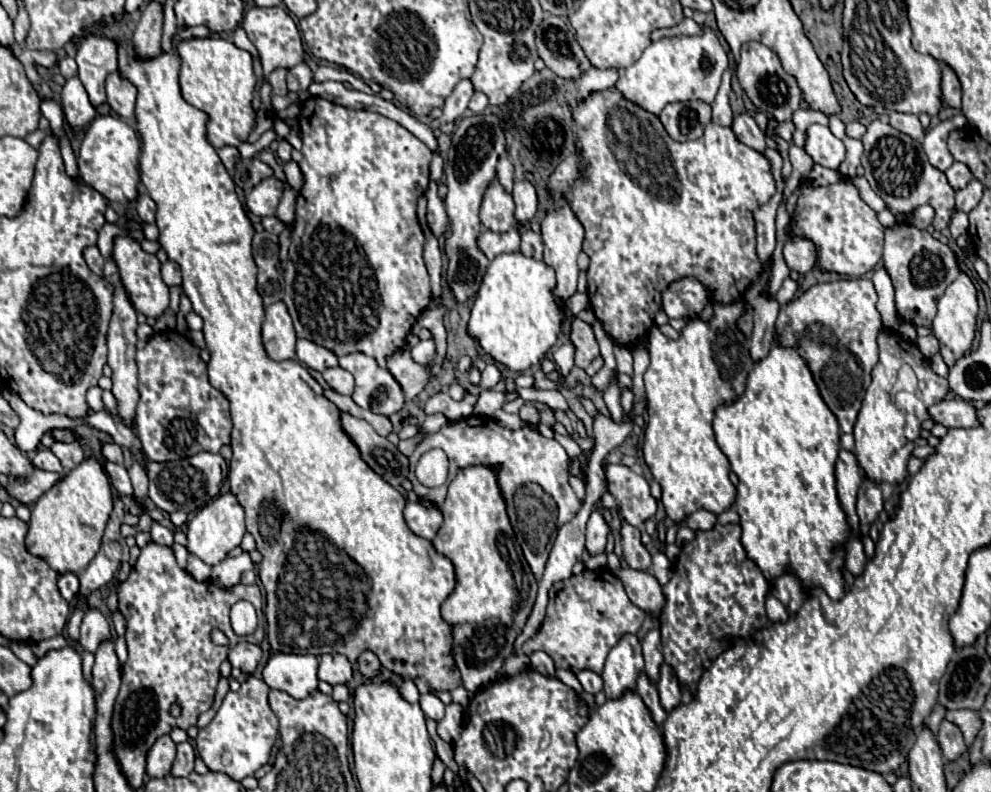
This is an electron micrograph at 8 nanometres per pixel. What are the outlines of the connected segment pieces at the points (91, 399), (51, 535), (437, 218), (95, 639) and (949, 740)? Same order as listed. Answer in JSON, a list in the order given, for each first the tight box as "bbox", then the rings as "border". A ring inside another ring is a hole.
[{"bbox":[87,387,103,411],"border":[[[91,387],[91,389],[87,391],[87,403],[89,403],[89,407],[91,407],[93,411],[101,411],[101,409],[103,409],[101,393],[103,393],[101,387]]]},{"bbox":[25,459,113,575],"border":[[[87,459],[67,473],[63,481],[53,485],[31,507],[29,531],[25,547],[31,555],[47,561],[59,575],[81,573],[99,551],[103,529],[113,509],[113,493],[107,473],[97,459]]]},{"bbox":[427,181,449,237],"border":[[[431,181],[429,183],[429,189],[427,189],[427,199],[429,199],[429,205],[427,205],[427,221],[429,221],[429,229],[433,231],[435,237],[443,237],[447,233],[447,227],[449,227],[449,219],[447,219],[447,213],[445,213],[445,207],[441,203],[441,199],[437,197],[437,183]]]},{"bbox":[79,609,111,653],"border":[[[89,609],[83,617],[81,623],[81,637],[79,637],[79,645],[91,653],[97,651],[97,647],[103,641],[111,639],[111,627],[105,621],[105,617],[97,611],[97,609]]]},{"bbox":[937,721,967,761],"border":[[[943,721],[941,723],[937,741],[939,741],[939,747],[943,751],[943,757],[947,761],[955,761],[955,759],[959,759],[967,751],[961,729],[957,729],[957,725],[953,725],[949,721]]]}]

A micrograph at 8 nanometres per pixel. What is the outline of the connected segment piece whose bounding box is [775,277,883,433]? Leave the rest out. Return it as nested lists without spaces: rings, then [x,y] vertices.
[[[865,277],[819,283],[779,309],[775,339],[783,347],[795,349],[807,363],[819,393],[837,417],[843,433],[853,433],[861,401],[871,385],[871,371],[877,365],[877,335],[883,329],[875,309],[877,293]]]

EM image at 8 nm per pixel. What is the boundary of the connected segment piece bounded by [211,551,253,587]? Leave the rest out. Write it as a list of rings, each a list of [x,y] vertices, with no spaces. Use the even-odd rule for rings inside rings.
[[[243,551],[239,557],[235,557],[235,559],[227,557],[219,565],[215,565],[213,573],[211,573],[211,581],[217,581],[217,585],[221,585],[221,587],[233,587],[239,583],[241,573],[247,569],[253,569],[253,561],[251,561],[249,553]]]

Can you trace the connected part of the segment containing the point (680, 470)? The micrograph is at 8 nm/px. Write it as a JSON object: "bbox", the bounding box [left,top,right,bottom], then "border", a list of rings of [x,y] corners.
{"bbox":[643,303,753,525],"border":[[[713,303],[715,317],[709,323],[693,317],[689,325],[681,331],[677,341],[667,339],[659,328],[649,330],[649,355],[651,365],[643,375],[645,393],[647,393],[647,427],[643,437],[643,459],[651,469],[655,481],[661,485],[661,501],[665,505],[667,517],[681,525],[689,519],[697,509],[705,509],[711,513],[723,513],[735,503],[735,485],[729,481],[729,461],[719,449],[713,433],[713,417],[715,409],[721,405],[731,405],[745,391],[745,381],[749,371],[753,369],[753,361],[749,357],[749,345],[743,333],[737,327],[737,319],[743,313],[743,303]]]}

